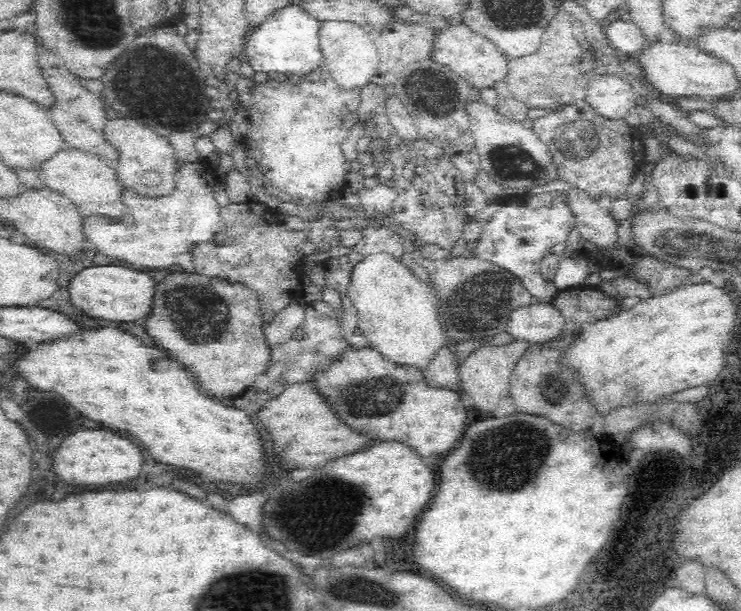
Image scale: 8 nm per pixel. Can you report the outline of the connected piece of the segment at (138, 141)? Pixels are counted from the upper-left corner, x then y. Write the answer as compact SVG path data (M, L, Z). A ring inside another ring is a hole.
M112 120L106 126L105 132L108 143L116 146L120 152L117 176L123 188L134 188L138 194L148 192L154 198L162 198L174 192L176 178L183 163L177 155L177 150L166 142L167 138L154 134L150 128L134 120Z

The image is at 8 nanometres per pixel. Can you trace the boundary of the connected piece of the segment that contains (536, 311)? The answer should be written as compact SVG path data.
M535 303L517 309L510 315L507 332L528 343L556 339L562 334L565 318L553 303Z

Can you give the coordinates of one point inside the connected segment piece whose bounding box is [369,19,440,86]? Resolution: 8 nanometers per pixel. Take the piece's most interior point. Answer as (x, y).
(397, 46)

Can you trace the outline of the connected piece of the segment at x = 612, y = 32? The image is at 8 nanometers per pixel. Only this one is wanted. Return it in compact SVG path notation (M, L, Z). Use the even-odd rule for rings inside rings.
M617 18L606 26L604 31L616 54L632 58L641 51L642 31L632 21Z

